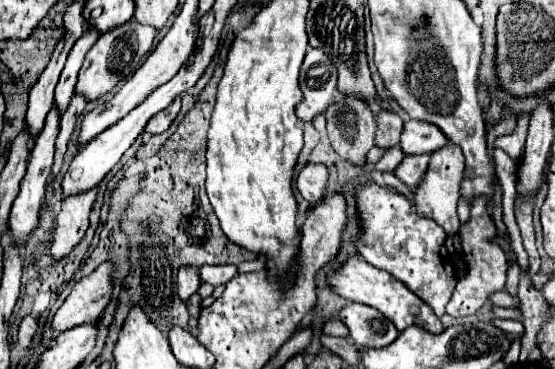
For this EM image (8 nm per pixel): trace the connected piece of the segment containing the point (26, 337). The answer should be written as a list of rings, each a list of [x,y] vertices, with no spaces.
[[[25,316],[21,326],[19,326],[19,346],[21,348],[29,348],[33,342],[33,336],[37,332],[37,322],[33,316]]]

